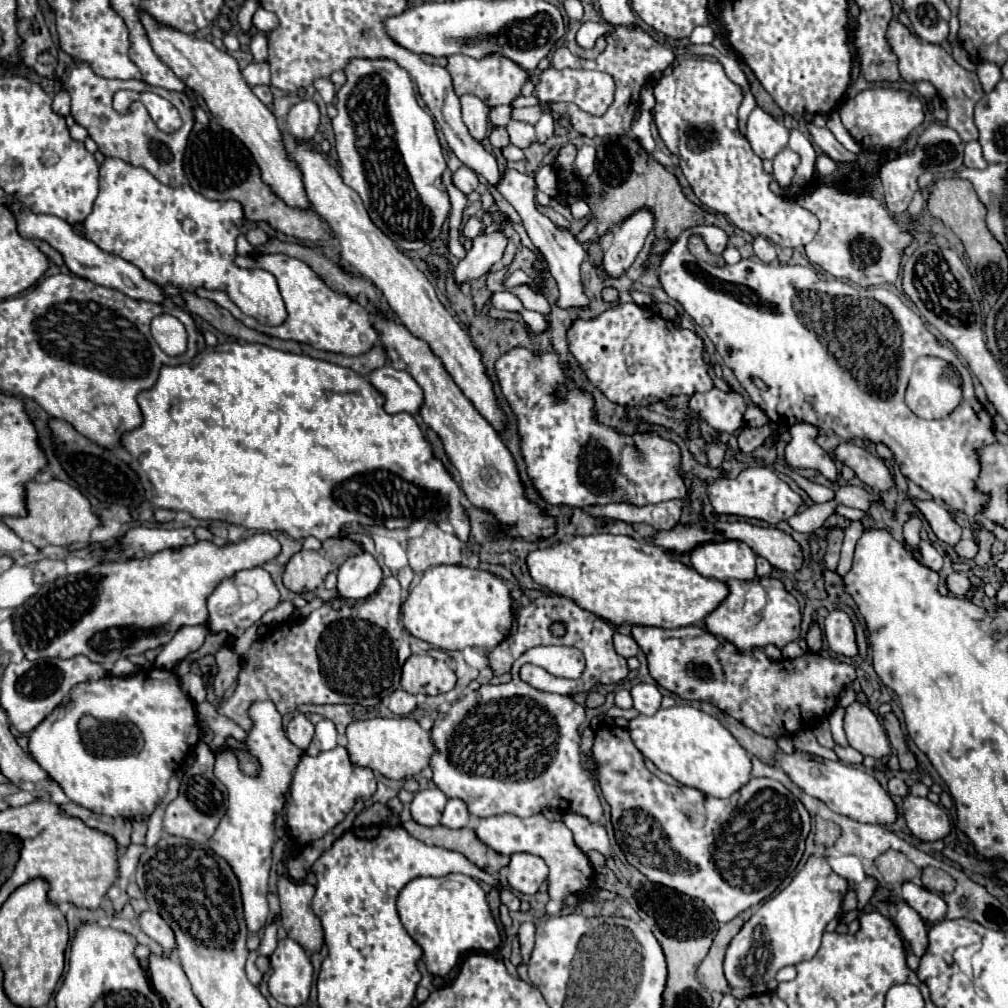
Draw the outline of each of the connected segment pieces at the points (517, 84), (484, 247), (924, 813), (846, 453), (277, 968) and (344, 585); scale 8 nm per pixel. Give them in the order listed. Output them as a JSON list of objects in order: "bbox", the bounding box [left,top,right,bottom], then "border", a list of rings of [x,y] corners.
[{"bbox":[447,56,529,108],"border":[[[449,56],[447,60],[449,60],[447,72],[453,78],[453,90],[457,92],[457,96],[475,94],[489,108],[501,106],[501,104],[511,104],[511,100],[521,94],[521,86],[525,84],[525,80],[529,80],[529,74],[523,68],[519,68],[515,62],[511,62],[503,56],[487,56],[483,60],[465,58],[465,56]]]},{"bbox":[455,232,507,282],"border":[[[481,232],[475,236],[471,250],[467,252],[465,260],[461,260],[455,268],[455,278],[457,282],[467,282],[483,276],[485,272],[491,270],[495,262],[503,258],[505,246],[507,246],[507,236],[503,232]]]},{"bbox":[903,796,951,842],"border":[[[907,796],[903,802],[903,816],[911,834],[923,842],[935,842],[949,834],[951,824],[943,806],[933,804],[927,798]]]},{"bbox":[835,442,895,492],"border":[[[843,442],[837,450],[835,450],[837,460],[841,460],[845,466],[849,466],[857,478],[869,486],[873,492],[887,492],[889,488],[895,486],[895,480],[889,472],[889,468],[885,466],[883,460],[879,460],[877,456],[873,456],[871,452],[851,444],[851,442]]]},{"bbox":[269,938,313,1006],"border":[[[283,938],[271,954],[273,974],[269,976],[271,996],[285,1006],[301,1006],[309,1000],[313,968],[309,954],[291,938]]]},{"bbox":[337,552,381,598],"border":[[[363,552],[353,556],[337,572],[337,598],[369,598],[381,580],[381,568],[371,554]]]}]

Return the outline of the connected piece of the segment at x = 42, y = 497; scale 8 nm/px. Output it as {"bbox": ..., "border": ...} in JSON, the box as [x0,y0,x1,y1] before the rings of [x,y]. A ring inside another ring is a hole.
{"bbox":[3,480,101,548],"border":[[[51,480],[47,484],[43,482],[29,482],[27,484],[27,518],[3,518],[7,526],[13,528],[13,532],[21,538],[31,542],[37,548],[45,546],[65,546],[71,548],[75,544],[87,544],[91,530],[101,524],[99,516],[91,510],[89,500],[71,484],[61,480]]]}

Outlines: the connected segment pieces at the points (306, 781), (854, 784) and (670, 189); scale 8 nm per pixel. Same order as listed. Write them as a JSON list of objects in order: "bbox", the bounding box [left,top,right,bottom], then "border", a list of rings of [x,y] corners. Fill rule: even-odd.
[{"bbox":[287,746,375,844],"border":[[[335,746],[333,750],[319,752],[317,756],[303,754],[291,782],[287,806],[287,826],[293,840],[309,844],[325,836],[335,824],[339,824],[345,818],[345,814],[353,808],[357,796],[369,800],[373,794],[375,794],[373,770],[355,766],[345,746]]]},{"bbox":[775,752,897,826],"border":[[[779,752],[775,756],[775,760],[779,762],[781,770],[785,774],[789,774],[789,778],[809,796],[815,796],[819,800],[823,800],[833,812],[849,816],[857,822],[867,822],[867,824],[881,824],[881,826],[889,826],[897,820],[897,808],[891,800],[891,796],[883,790],[883,786],[871,776],[867,774],[863,768],[857,766],[847,766],[843,762],[831,762],[831,760],[823,760],[823,758],[815,758],[807,752],[793,752],[793,754],[785,754]]]},{"bbox":[577,136,733,256],"border":[[[625,136],[615,142],[613,140],[603,140],[603,144],[597,146],[597,164],[595,172],[585,180],[585,190],[583,190],[583,200],[589,204],[593,212],[593,222],[589,222],[577,236],[579,242],[583,240],[597,240],[607,232],[609,226],[619,224],[625,220],[631,212],[639,208],[649,208],[655,214],[655,232],[657,232],[657,242],[653,246],[653,254],[659,256],[663,254],[673,238],[677,238],[683,230],[713,222],[715,226],[723,228],[727,234],[733,234],[733,226],[727,222],[725,216],[721,214],[707,214],[693,202],[689,202],[681,190],[681,184],[673,172],[669,172],[663,164],[651,158],[651,154],[639,144],[637,138]]]}]

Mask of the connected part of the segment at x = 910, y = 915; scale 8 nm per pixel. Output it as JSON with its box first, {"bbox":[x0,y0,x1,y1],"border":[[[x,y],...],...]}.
{"bbox":[895,900,927,958],"border":[[[899,900],[895,904],[895,922],[903,934],[903,938],[909,942],[909,948],[911,952],[921,958],[925,954],[925,948],[927,948],[927,928],[921,920],[921,916],[917,916],[917,912],[913,912],[913,908],[909,908],[903,900]]]}

